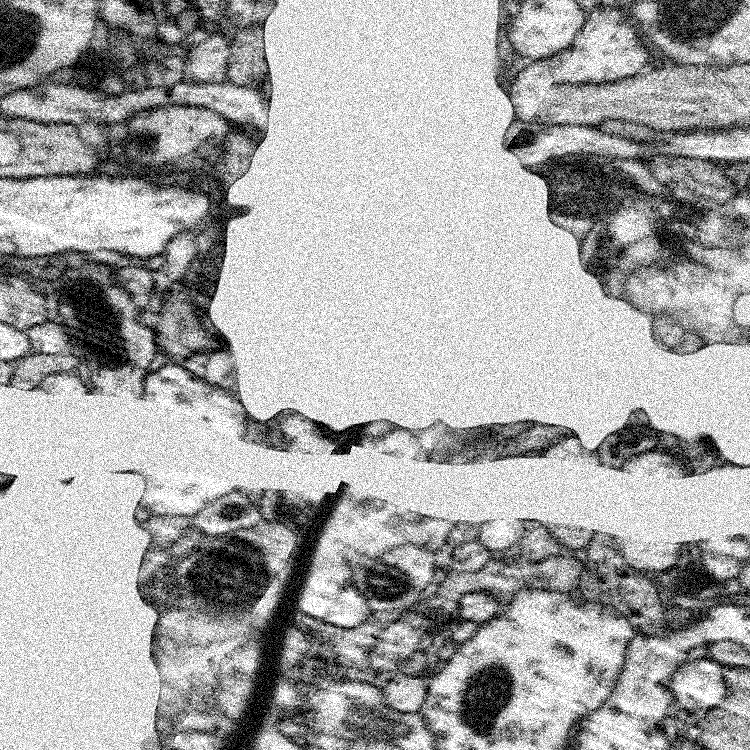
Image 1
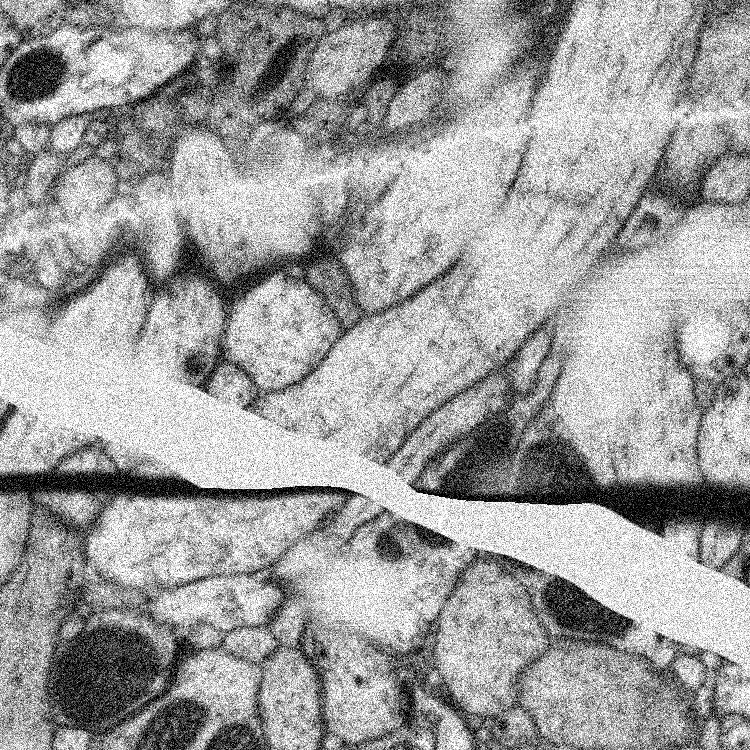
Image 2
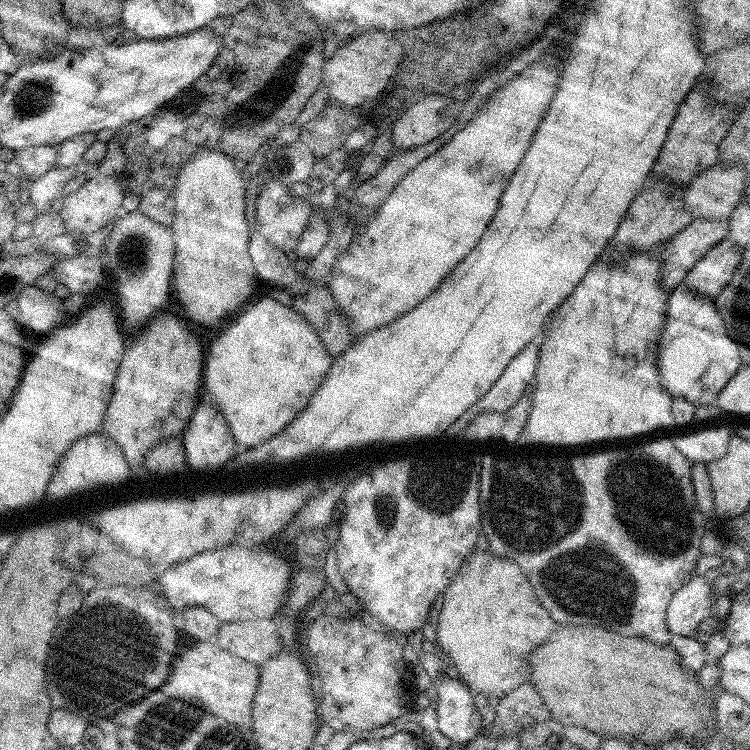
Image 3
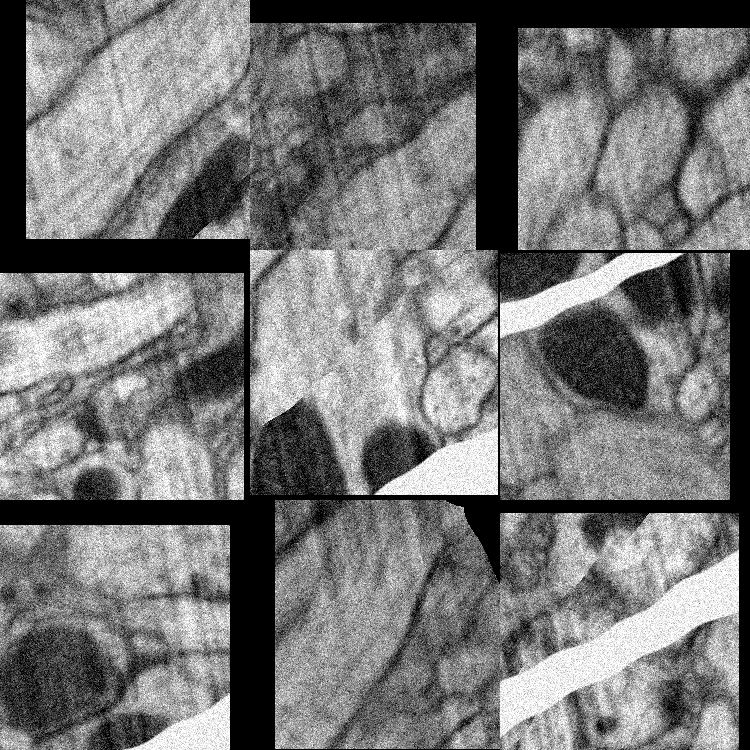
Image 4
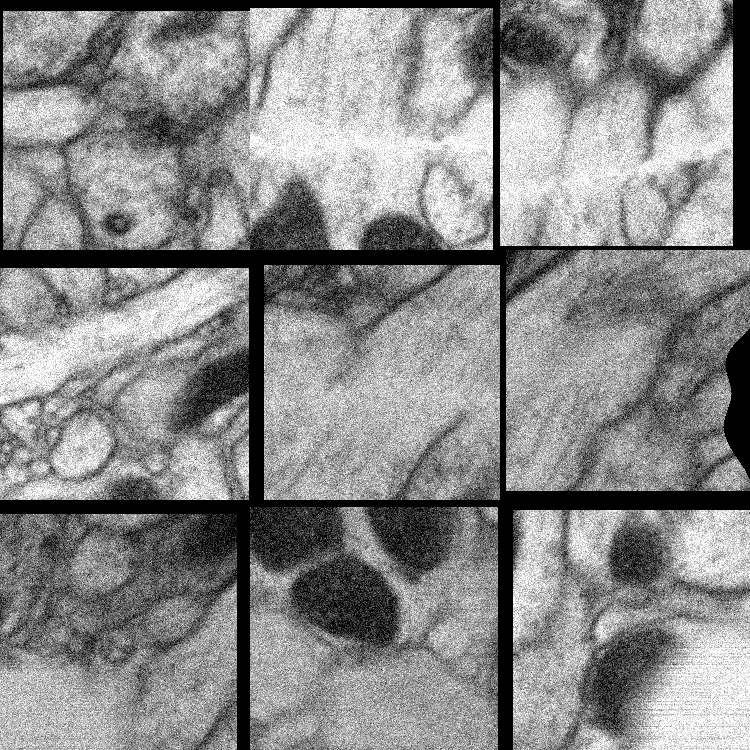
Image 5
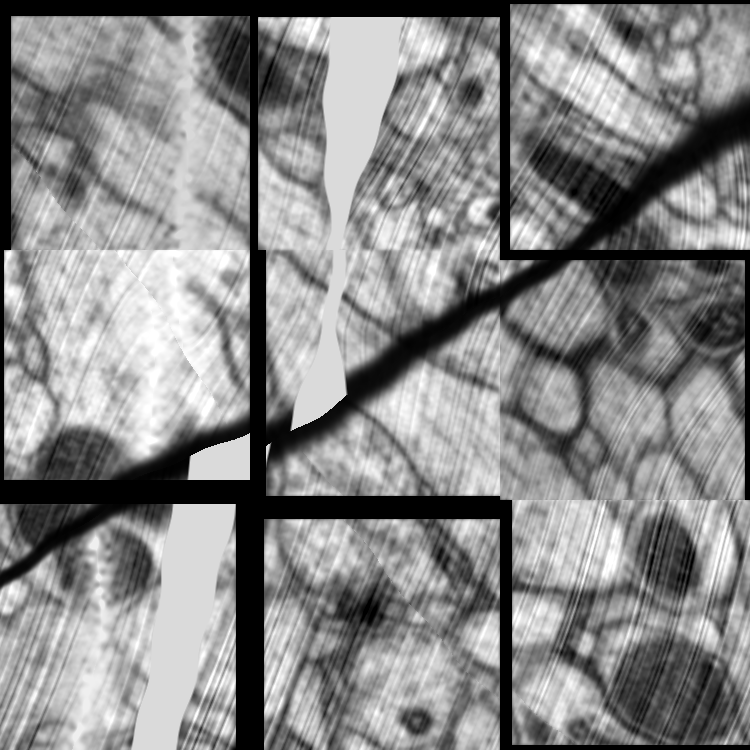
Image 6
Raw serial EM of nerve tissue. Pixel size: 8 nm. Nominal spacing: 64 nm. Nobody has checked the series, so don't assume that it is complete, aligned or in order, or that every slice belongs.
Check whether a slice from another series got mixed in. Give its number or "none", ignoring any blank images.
1

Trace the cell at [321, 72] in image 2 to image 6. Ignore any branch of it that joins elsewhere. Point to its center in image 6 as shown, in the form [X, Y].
[418, 105]

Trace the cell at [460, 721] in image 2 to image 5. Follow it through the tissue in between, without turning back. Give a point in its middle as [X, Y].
[228, 227]

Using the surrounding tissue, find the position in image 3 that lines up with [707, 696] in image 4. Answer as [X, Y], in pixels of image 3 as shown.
[444, 676]

